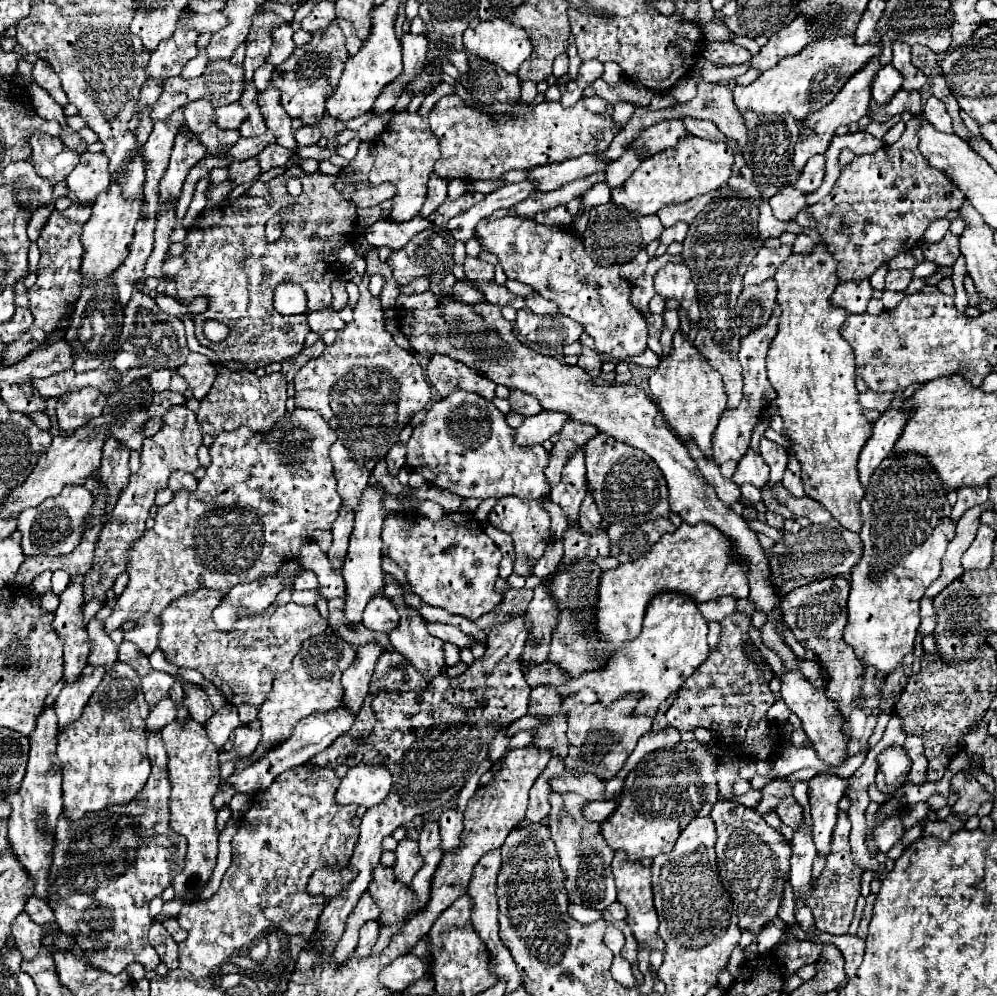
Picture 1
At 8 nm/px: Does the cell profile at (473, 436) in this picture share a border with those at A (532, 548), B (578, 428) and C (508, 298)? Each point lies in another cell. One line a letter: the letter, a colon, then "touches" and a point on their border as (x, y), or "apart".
A: touches (520, 497)
B: touches (545, 468)
C: apart

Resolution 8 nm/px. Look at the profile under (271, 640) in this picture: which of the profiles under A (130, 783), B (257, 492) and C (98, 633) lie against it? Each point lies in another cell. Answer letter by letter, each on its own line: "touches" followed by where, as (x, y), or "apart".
A: apart
B: touches (190, 593)
C: apart

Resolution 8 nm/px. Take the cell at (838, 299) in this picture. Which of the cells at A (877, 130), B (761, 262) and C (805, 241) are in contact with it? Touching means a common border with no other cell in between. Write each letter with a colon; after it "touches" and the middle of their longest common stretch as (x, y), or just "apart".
A: apart
B: apart
C: apart

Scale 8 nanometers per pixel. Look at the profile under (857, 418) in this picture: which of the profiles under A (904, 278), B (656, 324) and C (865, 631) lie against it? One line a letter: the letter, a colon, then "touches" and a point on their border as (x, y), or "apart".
A: apart
B: apart
C: touches (860, 510)

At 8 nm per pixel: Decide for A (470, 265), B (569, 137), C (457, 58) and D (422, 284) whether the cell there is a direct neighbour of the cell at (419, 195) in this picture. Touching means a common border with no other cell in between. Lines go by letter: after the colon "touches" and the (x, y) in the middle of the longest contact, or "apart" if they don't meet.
A: apart
B: touches (437, 141)
C: apart
D: apart

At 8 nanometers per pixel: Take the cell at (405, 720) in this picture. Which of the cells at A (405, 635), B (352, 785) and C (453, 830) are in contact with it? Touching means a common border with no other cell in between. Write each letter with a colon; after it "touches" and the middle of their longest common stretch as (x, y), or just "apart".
A: touches (435, 677)
B: touches (391, 779)
C: touches (444, 809)

